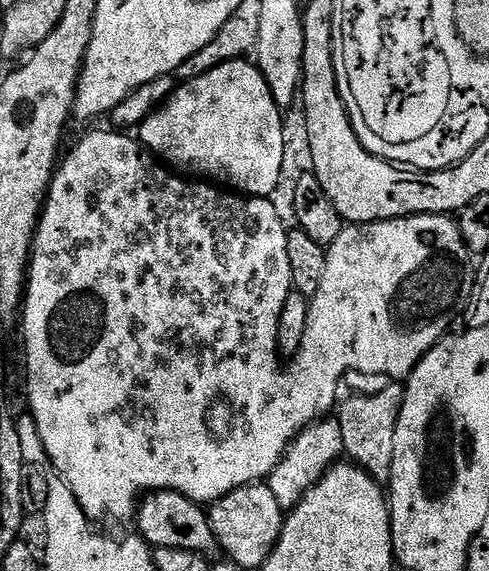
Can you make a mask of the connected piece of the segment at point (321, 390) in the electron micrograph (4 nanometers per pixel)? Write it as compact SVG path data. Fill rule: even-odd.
M89 133L66 157L64 154L63 160L56 166L53 180L49 183L49 191L43 201L43 208L37 223L37 231L33 234L33 252L29 259L29 276L23 298L23 317L25 313L25 369L29 372L29 405L33 408L31 410L31 416L41 436L41 449L43 453L49 456L50 463L57 468L57 473L61 476L58 478L77 496L79 507L89 516L90 521L94 523L100 523L100 521L125 521L128 517L130 520L136 514L142 496L147 493L155 493L159 489L170 489L198 503L212 503L239 487L264 482L269 474L273 472L273 468L281 462L281 456L285 454L286 449L293 442L294 437L306 425L312 425L314 421L324 418L328 414L325 412L329 408L332 410L338 404L337 384L340 383L341 376L348 369L358 369L361 373L378 373L381 377L408 378L409 373L417 365L423 354L436 341L440 341L442 337L450 332L449 324L453 321L453 308L460 303L461 296L465 293L465 284L468 281L470 284L471 281L471 269L469 273L471 254L461 234L461 226L452 216L442 215L440 213L414 213L412 217L396 217L390 221L372 221L366 225L346 224L342 228L341 234L333 240L333 244L328 246L325 255L326 266L331 267L332 272L333 269L337 272L337 289L323 287L312 297L311 328L308 330L305 340L302 341L300 350L295 358L296 364L299 363L305 366L302 367L301 373L293 373L288 377L277 366L277 357L279 358L277 324L279 323L279 315L283 311L283 303L287 303L291 292L289 260L287 259L287 225L281 222L281 217L277 214L276 207L272 205L274 202L267 197L250 197L236 191L226 191L216 184L206 183L201 179L186 179L184 176L178 175L176 172L166 168L158 158L146 152L134 138L133 141L129 137L124 137L121 133Z

